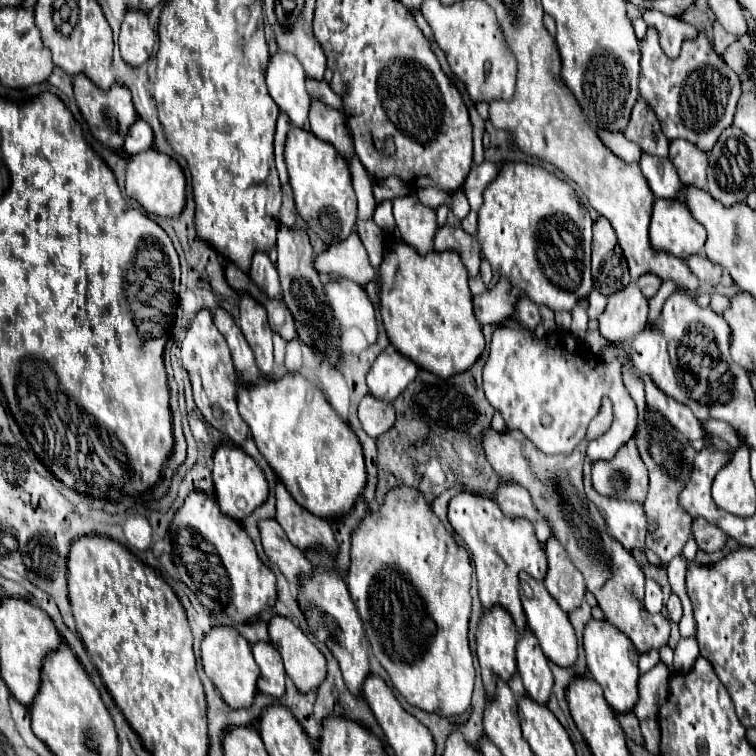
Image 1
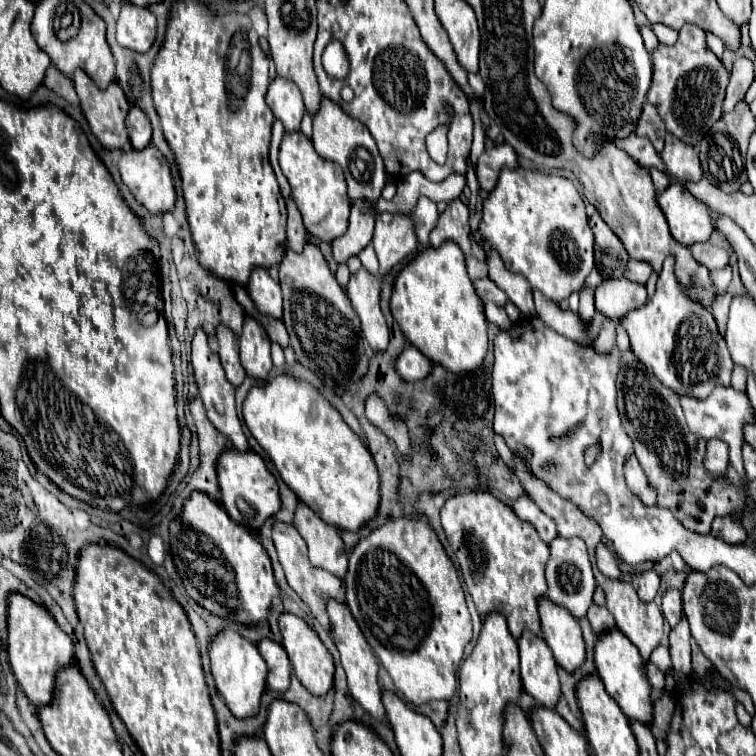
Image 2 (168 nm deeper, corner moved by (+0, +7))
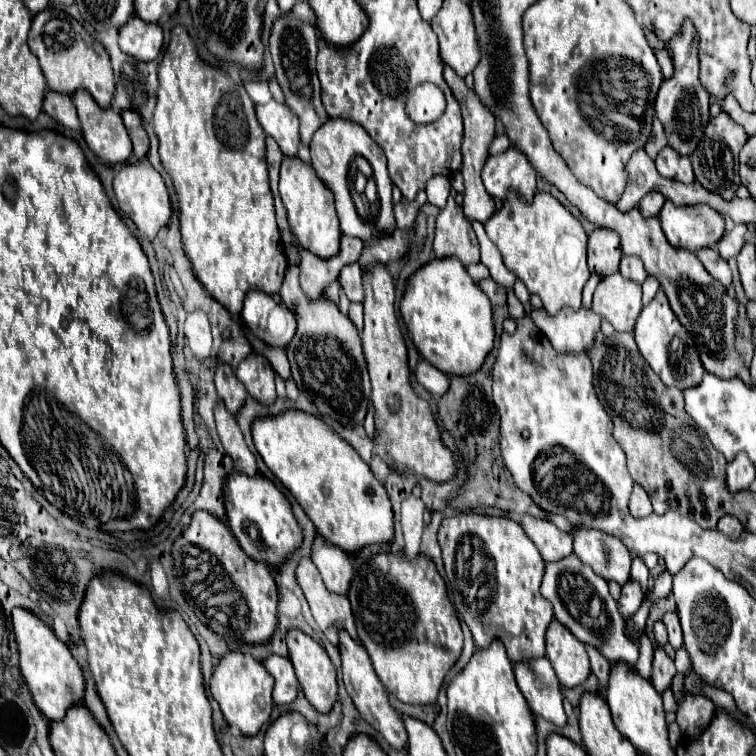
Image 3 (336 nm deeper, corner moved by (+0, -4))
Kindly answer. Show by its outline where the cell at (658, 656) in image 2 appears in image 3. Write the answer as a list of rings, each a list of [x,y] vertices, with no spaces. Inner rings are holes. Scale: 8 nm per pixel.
[[[677,674],[673,678],[673,692],[677,698],[677,724],[685,732],[687,738],[699,736],[705,726],[709,726],[713,714],[715,714],[715,704],[707,696],[695,696],[685,690],[685,678]]]

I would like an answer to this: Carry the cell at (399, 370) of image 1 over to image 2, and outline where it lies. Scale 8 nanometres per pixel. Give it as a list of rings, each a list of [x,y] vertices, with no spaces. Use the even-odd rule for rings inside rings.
[[[413,345],[407,347],[399,359],[397,359],[397,371],[399,375],[409,381],[409,383],[415,383],[415,381],[421,381],[423,377],[427,377],[433,369],[433,361],[427,359],[419,349],[415,349]]]

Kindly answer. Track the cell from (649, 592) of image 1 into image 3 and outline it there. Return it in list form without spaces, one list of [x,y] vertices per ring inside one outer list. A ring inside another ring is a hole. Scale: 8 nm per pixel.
[[[629,580],[623,590],[621,590],[621,600],[619,600],[619,612],[623,616],[635,614],[643,602],[643,588],[637,580]]]

